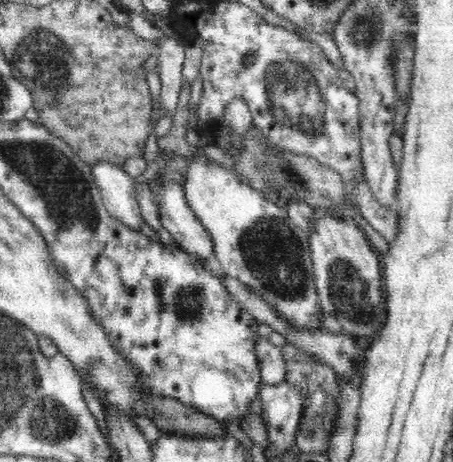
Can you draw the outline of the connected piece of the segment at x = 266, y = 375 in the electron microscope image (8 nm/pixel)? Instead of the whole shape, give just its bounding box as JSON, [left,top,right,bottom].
[255,337,287,385]

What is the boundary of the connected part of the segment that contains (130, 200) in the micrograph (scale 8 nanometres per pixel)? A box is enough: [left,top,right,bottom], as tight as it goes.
[90,161,145,231]

